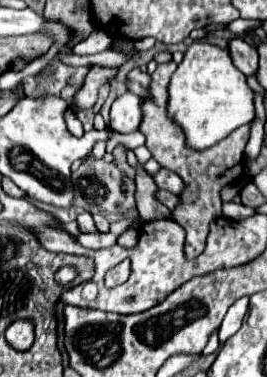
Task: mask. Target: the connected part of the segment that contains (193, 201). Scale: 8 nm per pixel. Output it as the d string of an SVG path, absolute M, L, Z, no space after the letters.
M169 61L169 63L157 65L157 69L153 71L153 75L151 75L151 97L143 99L143 123L141 123L139 131L145 135L145 139L147 139L145 145L151 151L153 159L161 167L175 171L185 181L185 191L181 193L181 205L177 205L171 211L171 217L173 217L173 221L177 221L187 231L185 255L187 255L187 259L193 259L205 247L205 239L207 239L211 221L221 215L221 205L223 205L221 197L219 197L221 187L237 181L243 173L243 159L245 159L243 149L249 141L249 127L251 125L243 125L243 127L235 129L229 137L225 137L223 141L219 141L211 149L191 151L185 145L185 137L183 137L181 129L177 129L177 125L173 121L169 121L167 111L165 111L165 107L167 107L167 85L169 85L169 79L171 79L175 69L177 69L177 65L173 61Z

